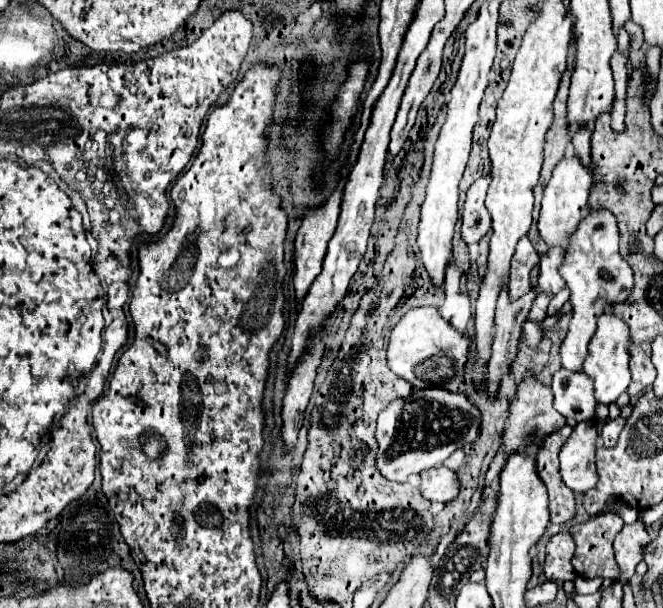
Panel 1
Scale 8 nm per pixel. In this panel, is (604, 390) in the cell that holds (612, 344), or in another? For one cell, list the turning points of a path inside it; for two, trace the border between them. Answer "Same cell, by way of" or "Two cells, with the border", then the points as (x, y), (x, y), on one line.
Same cell, by way of (608, 365)

